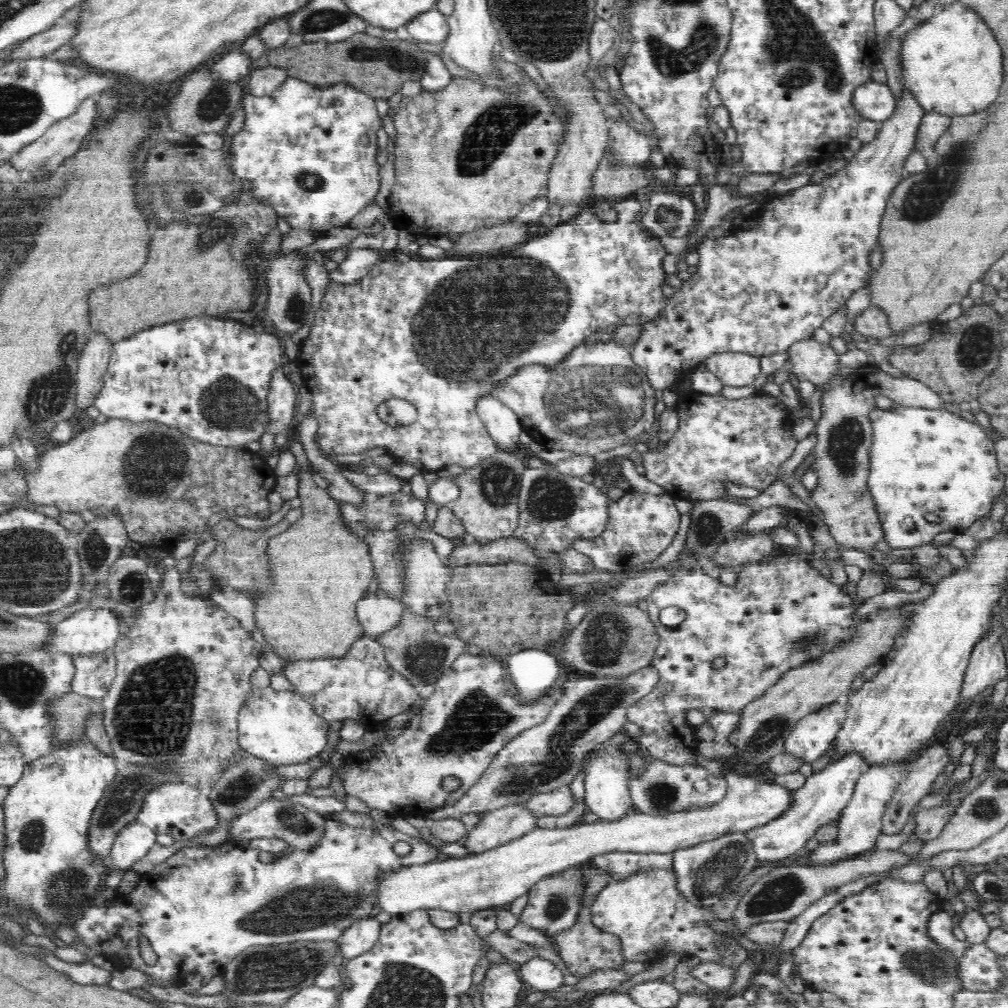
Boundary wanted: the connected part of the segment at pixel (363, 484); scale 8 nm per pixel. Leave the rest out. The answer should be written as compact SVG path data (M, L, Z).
M342 471L342 475L360 491L379 496L396 494L398 490L401 490L402 482L404 481L404 479L391 475L388 472L377 475L368 475L366 472Z

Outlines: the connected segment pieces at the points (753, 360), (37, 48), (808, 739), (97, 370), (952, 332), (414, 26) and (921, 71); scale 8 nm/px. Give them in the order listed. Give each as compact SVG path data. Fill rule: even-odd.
M724 352L713 355L704 364L710 373L723 382L723 386L752 385L762 370L760 358L750 356L746 352Z
M60 22L48 28L48 30L23 40L21 44L12 50L10 61L28 60L28 58L40 58L56 52L60 46L64 46L74 36L77 29L76 22Z
M844 700L801 718L785 739L785 752L812 763L832 747L847 717Z
M94 334L82 350L78 360L76 411L93 404L103 385L112 355L113 342L104 334Z
M978 302L972 308L963 310L956 320L946 322L942 326L934 324L934 338L925 344L902 346L888 356L888 363L902 371L906 377L918 379L940 394L940 386L948 386L944 390L946 404L961 404L968 400L977 400L979 383L991 376L999 366L1002 338L999 334L1001 315L992 306Z
M432 8L405 24L409 37L420 42L440 44L450 32L446 15Z
M961 2L941 7L932 18L920 20L919 27L902 39L902 77L908 90L925 112L938 112L950 117L981 112L996 101L1003 83L1001 46L986 21Z

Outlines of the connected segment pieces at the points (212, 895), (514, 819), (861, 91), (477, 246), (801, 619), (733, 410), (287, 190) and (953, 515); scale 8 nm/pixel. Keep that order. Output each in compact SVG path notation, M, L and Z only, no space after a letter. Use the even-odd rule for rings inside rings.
M346 810L340 813L328 813L324 814L326 818L326 830L324 830L324 839L319 843L317 848L311 849L310 851L296 850L290 852L287 856L278 857L273 862L264 863L260 861L260 852L270 852L277 855L284 850L288 850L288 843L282 839L253 839L250 841L242 841L235 843L225 842L219 846L196 846L195 848L184 847L178 851L173 856L170 856L165 861L157 864L151 872L140 875L139 881L136 887L127 895L118 895L113 902L108 906L90 906L86 910L80 912L80 916L76 920L70 920L70 926L74 928L78 938L80 938L82 944L90 950L94 950L96 954L100 956L106 956L110 962L114 962L115 968L125 967L123 963L119 963L121 959L116 958L120 954L120 949L126 952L126 956L130 958L130 968L134 970L140 970L144 974L148 974L147 982L152 984L152 986L158 986L164 988L164 986L180 986L184 977L187 974L195 973L202 975L203 984L206 984L212 976L222 973L225 970L225 966L230 964L233 958L236 958L238 954L244 952L247 948L254 946L265 946L274 945L282 943L292 943L298 941L338 941L344 931L352 926L353 923L357 923L358 920L366 919L372 914L372 910L376 908L376 902L378 902L378 897L376 897L376 890L378 890L378 884L382 882L384 874L388 872L396 872L398 868L404 868L404 866L412 866L412 864L428 864L428 862L436 861L441 857L440 851L430 846L426 842L420 842L408 834L404 834L392 827L391 825L382 825L375 822L369 815L364 813L350 813ZM396 842L406 842L412 847L410 854L406 856L398 856L394 852L394 845ZM141 932L142 936L148 940L150 948L153 950L154 959L149 960L142 957L140 954L140 936L138 933Z
M507 805L486 812L476 826L467 832L464 847L468 855L478 855L525 836L536 827L536 817L524 807Z
M874 80L858 86L854 92L852 105L864 119L874 122L888 120L895 111L896 98L887 83L878 83Z
M512 220L500 222L492 228L478 228L472 232L459 234L458 241L447 251L454 257L470 257L474 254L494 249L505 250L520 245L528 238L528 224Z
M804 556L770 557L762 561L751 560L745 562L740 567L740 572L737 573L738 581L734 586L722 584L718 579L714 579L702 573L700 568L684 569L684 567L680 567L679 571L680 572L671 574L667 582L656 585L650 593L650 596L645 598L646 611L649 614L649 619L655 624L657 635L659 636L659 643L655 650L653 661L651 662L651 665L659 672L659 680L656 688L654 688L650 694L641 698L634 706L627 708L627 720L638 724L641 730L643 730L643 735L635 741L638 742L641 753L643 753L646 759L662 760L674 765L699 765L696 759L694 759L694 756L698 752L698 738L695 735L694 727L686 721L684 712L692 710L692 708L704 708L704 706L722 712L740 712L747 704L750 704L755 698L762 696L766 690L773 684L776 684L778 679L780 679L782 675L785 675L790 669L796 668L811 660L818 660L823 654L830 652L837 646L844 645L848 639L851 639L855 626L858 626L862 621L869 618L869 616L860 617L856 615L858 606L853 604L853 598L850 597L844 589L832 584L829 578L820 575L820 572L810 565L809 558ZM668 606L678 606L678 608L682 608L682 610L686 612L685 620L673 628L662 626L659 623L658 616L660 610L662 610L662 608L668 608ZM718 656L725 658L725 665L720 669L714 669L714 667L712 667L712 661L718 658Z
M690 389L680 395L675 408L679 418L679 430L675 433L675 436L668 442L668 444L666 444L666 448L662 449L659 447L641 454L645 477L654 482L654 484L658 484L658 486L664 488L666 494L670 495L674 499L689 501L720 499L721 497L728 495L725 488L723 488L725 482L741 484L760 491L766 490L766 488L770 488L770 485L773 482L776 482L778 478L778 468L780 468L780 466L782 466L782 464L792 456L792 452L794 452L797 443L799 442L794 437L792 431L794 420L792 419L790 410L784 405L784 403L778 400L778 397L774 397L767 393L758 392L757 394L754 394L754 396L744 399L727 399L721 394L712 395Z
M288 76L279 88L269 96L258 97L253 96L251 93L246 93L241 106L245 116L244 126L240 132L232 137L229 149L232 150L229 160L231 171L234 173L234 176L246 182L252 198L255 198L258 202L263 200L263 202L269 204L278 212L278 216L283 216L286 224L289 224L291 228L296 228L296 230L298 228L302 228L302 230L316 230L316 232L322 235L326 230L330 230L330 228L348 225L356 214L360 214L366 206L370 206L374 202L374 198L376 198L376 194L380 190L381 178L378 173L380 166L376 162L376 154L378 154L377 134L378 130L382 128L383 123L380 121L374 101L372 97L344 83L326 85L326 88L322 88L303 80L294 80L292 76Z
M895 404L889 410L872 410L870 419L873 442L867 487L875 502L884 542L892 551L932 543L934 536L940 532L960 534L970 528L975 520L990 514L994 498L1004 490L1005 480L995 451L995 434L944 408L914 408ZM930 513L938 515L940 522L926 520L925 516Z

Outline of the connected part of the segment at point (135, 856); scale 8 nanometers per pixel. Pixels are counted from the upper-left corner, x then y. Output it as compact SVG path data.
M134 821L122 828L110 852L109 866L128 870L157 843L156 831Z

